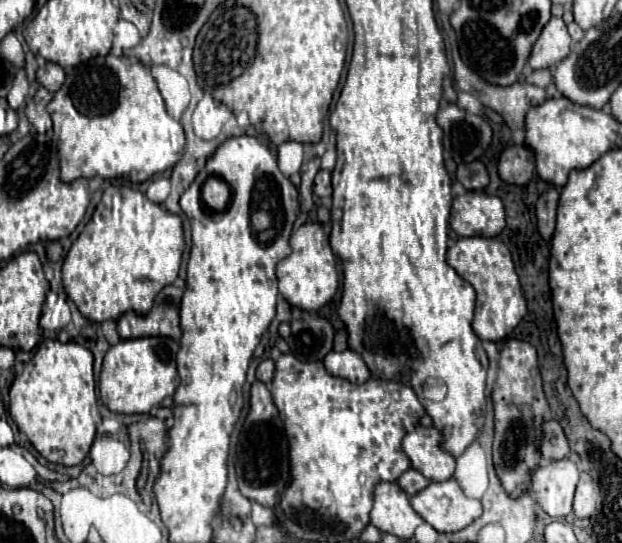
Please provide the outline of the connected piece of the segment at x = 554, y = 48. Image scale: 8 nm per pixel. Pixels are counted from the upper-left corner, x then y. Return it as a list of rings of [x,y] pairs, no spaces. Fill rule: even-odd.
[[[550,18],[550,22],[544,26],[540,38],[536,40],[528,64],[534,70],[552,68],[560,60],[564,60],[570,54],[570,36],[566,30],[566,24],[562,18]]]

